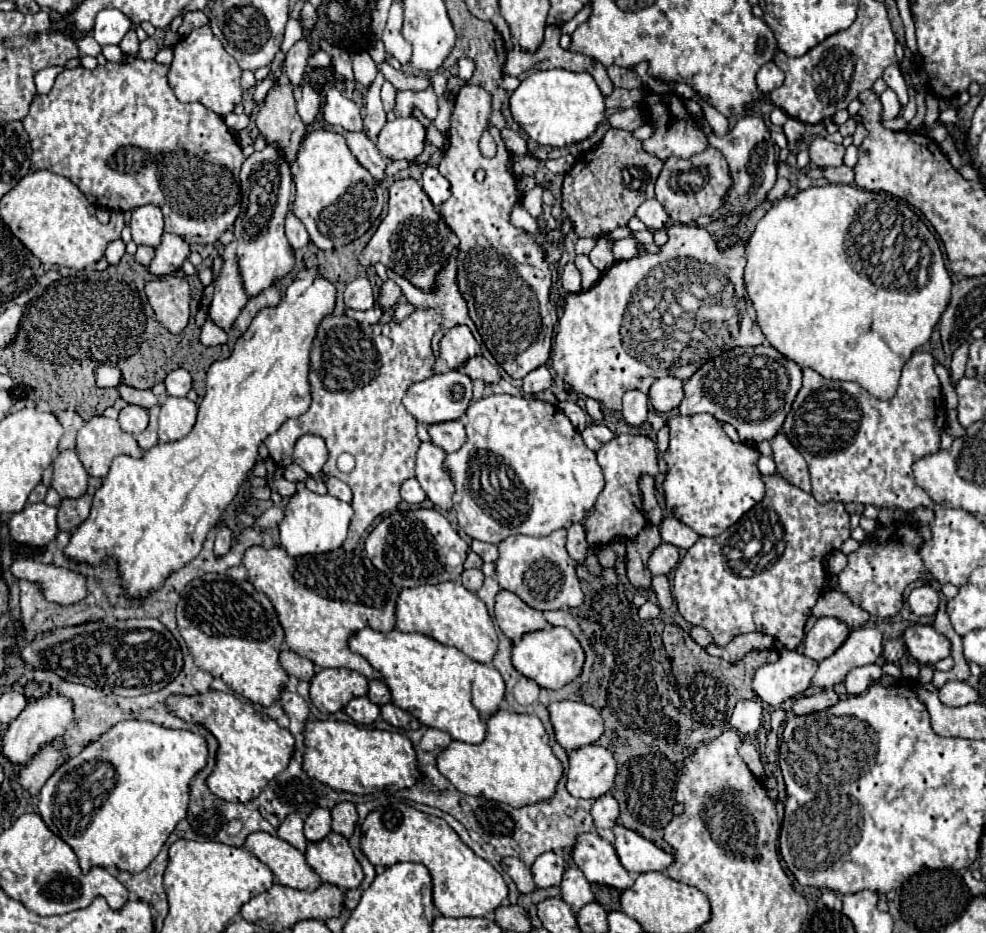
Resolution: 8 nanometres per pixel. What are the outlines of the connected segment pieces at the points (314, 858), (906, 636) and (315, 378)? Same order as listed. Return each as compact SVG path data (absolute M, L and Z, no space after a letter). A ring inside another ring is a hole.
M329 832L321 842L309 842L305 858L323 882L349 890L357 888L363 880L363 870L355 860L347 838L341 838L337 832Z
M909 626L901 634L901 640L905 644L907 654L919 664L935 664L951 654L949 640L943 634L935 632L933 626Z
M415 310L409 318L405 318L401 324L373 324L369 328L361 326L349 316L325 316L317 330L317 338L313 342L311 350L311 372L309 372L309 382L311 382L311 408L301 414L299 418L287 420L275 434L265 438L265 446L269 448L269 454L273 462L283 468L293 462L293 444L297 438L303 434L315 434L321 436L327 444L329 458L325 462L325 474L327 476L337 476L339 480L345 478L353 492L351 506L355 510L353 520L349 524L349 538L345 542L347 548L355 548L363 530L381 514L393 512L397 504L401 502L399 496L399 486L403 480L415 476L415 454L421 444L417 438L415 430L415 418L405 410L401 404L401 398L405 396L407 388L419 380L425 380L433 376L433 366L435 366L435 356L431 352L431 338L435 330L439 328L439 314L437 312L423 312ZM349 452L355 458L355 468L343 476L343 472L337 468L337 458Z

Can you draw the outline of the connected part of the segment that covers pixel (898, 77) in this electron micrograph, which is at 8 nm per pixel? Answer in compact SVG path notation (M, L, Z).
M897 64L887 66L887 68L883 70L883 76L881 76L881 78L885 80L885 84L887 84L889 88L893 88L893 90L899 94L899 102L901 102L901 104L907 104L907 102L909 102L907 86L905 86L902 72Z

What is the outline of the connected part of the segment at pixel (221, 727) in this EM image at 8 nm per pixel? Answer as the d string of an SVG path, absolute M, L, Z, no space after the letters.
M209 690L205 694L173 694L165 700L165 710L185 722L205 726L219 742L215 768L207 778L209 790L227 802L247 802L255 798L277 774L285 770L293 754L293 736L273 718L253 710L235 694Z

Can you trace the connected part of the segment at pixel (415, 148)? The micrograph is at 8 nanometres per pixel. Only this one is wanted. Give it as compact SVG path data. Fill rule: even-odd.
M413 116L397 118L385 124L375 144L385 160L415 160L425 148L425 128Z

